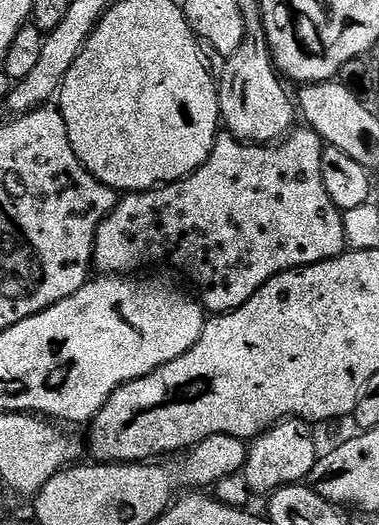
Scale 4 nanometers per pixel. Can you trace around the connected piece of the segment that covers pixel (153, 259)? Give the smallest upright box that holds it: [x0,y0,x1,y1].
[93,126,347,314]

